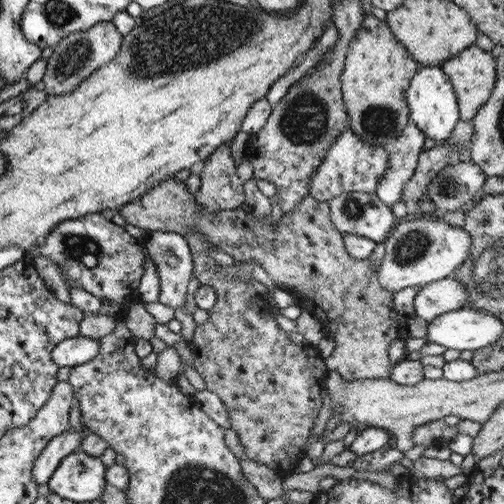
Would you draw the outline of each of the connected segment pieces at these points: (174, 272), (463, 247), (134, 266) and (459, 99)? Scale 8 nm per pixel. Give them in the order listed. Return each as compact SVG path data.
M158 230L144 236L145 248L159 278L158 301L173 310L183 306L193 270L187 241L180 234Z
M418 215L412 220L395 226L384 240L385 253L377 270L377 280L381 288L389 292L403 290L407 286L423 286L453 274L467 258L471 240L461 227L452 227L441 218Z
M89 213L76 219L67 219L54 226L43 238L41 250L27 250L25 257L31 260L35 255L46 256L51 262L59 266L58 271L65 280L67 287L71 285L85 292L92 294L101 301L111 302L111 304L121 304L125 308L128 303L134 304L135 300L140 300L137 292L137 284L143 274L143 264L145 264L145 253L141 251L139 239L130 236L121 226L115 225L111 220L105 219L99 213Z
M475 44L468 46L465 50L449 57L440 64L441 70L447 75L447 80L451 83L453 93L458 108L458 118L472 120L475 112L491 94L495 82L495 59L489 51L483 51Z

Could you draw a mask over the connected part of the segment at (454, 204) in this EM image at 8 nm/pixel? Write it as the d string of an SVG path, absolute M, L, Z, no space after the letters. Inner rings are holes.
M471 161L447 165L441 172L437 172L435 178L427 184L427 197L434 203L436 210L454 211L471 200L475 192L483 186L485 178L486 174L483 174L483 171Z

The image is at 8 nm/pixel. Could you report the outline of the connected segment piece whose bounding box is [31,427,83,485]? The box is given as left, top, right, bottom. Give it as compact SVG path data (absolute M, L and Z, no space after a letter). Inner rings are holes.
M71 427L68 432L51 438L33 461L33 467L31 467L33 482L37 485L45 484L59 461L67 454L71 454L73 450L79 450L82 438Z

